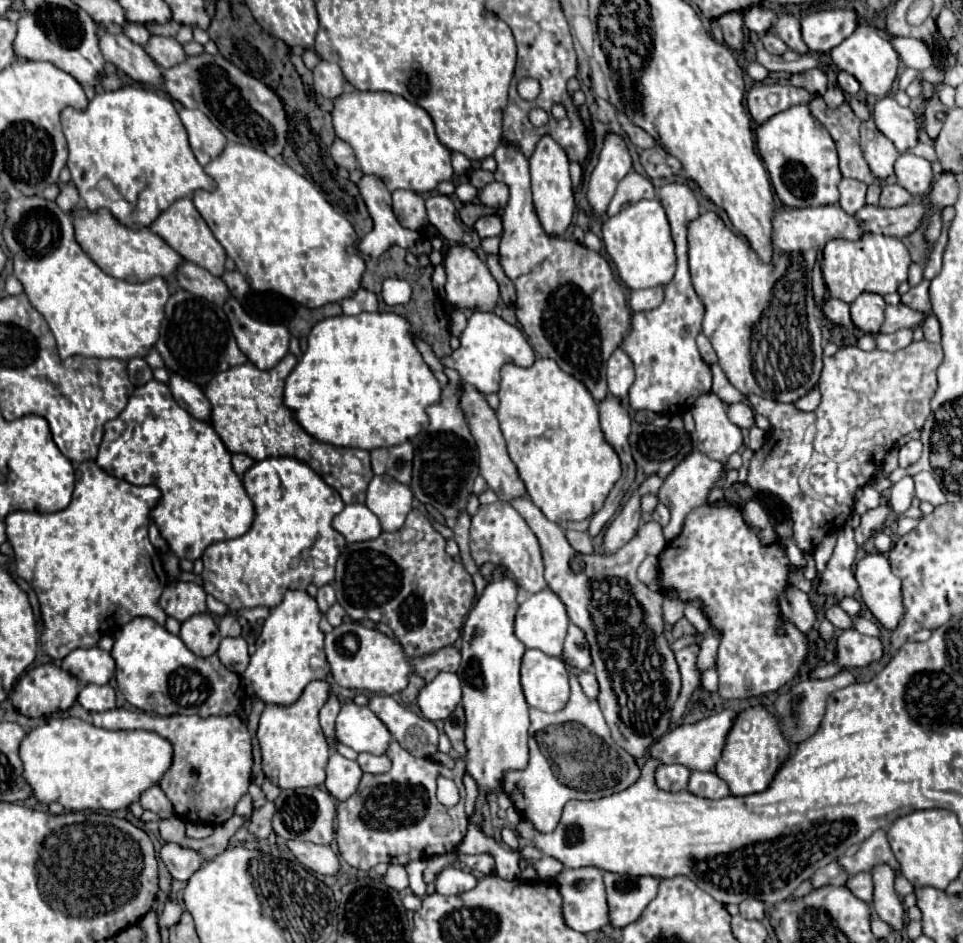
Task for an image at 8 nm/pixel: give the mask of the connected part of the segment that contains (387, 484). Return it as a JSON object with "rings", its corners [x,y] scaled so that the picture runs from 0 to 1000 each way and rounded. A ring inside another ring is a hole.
{"rings":[[[389,504],[381,519],[381,538],[394,548],[398,563],[414,563],[429,538],[429,523],[406,504]]]}

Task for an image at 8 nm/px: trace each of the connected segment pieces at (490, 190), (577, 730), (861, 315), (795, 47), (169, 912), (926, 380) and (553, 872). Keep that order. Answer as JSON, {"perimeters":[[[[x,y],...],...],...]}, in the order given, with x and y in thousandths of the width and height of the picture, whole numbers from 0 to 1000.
{"perimeters":[[[[512,192],[508,194],[499,205],[497,205],[497,213],[506,220],[516,220],[516,222],[522,222],[524,215],[529,211],[529,200],[524,198],[524,194],[518,194],[518,192]]],[[[593,716],[591,722],[593,739],[587,752],[578,756],[551,752],[549,811],[541,818],[526,818],[520,830],[539,864],[562,883],[570,883],[578,877],[589,849],[624,847],[651,837],[664,826],[659,805],[634,784],[620,743],[603,733],[597,716]]],[[[894,311],[884,321],[884,338],[898,353],[911,353],[919,338],[919,319],[915,313]]],[[[811,16],[809,22],[805,24],[803,33],[817,46],[817,50],[821,54],[828,54],[828,56],[838,56],[838,48],[834,46],[832,41],[832,27],[830,27],[830,20],[823,18],[823,16]]],[[[173,955],[171,958],[171,964],[169,964],[167,972],[165,972],[165,983],[178,983],[178,981],[182,981],[186,977],[188,968],[190,968],[190,964],[184,962],[184,958]]],[[[958,359],[958,362],[948,362],[944,368],[940,368],[940,370],[936,370],[936,372],[929,372],[929,374],[921,374],[921,372],[913,372],[913,370],[900,374],[900,372],[894,372],[892,368],[884,366],[884,368],[871,370],[865,379],[857,379],[857,381],[855,381],[855,393],[853,393],[853,402],[850,402],[850,415],[853,415],[855,423],[853,423],[853,429],[850,429],[846,436],[842,436],[842,438],[830,436],[823,427],[807,427],[807,425],[803,425],[803,423],[790,423],[788,419],[776,419],[776,425],[778,425],[778,429],[782,432],[782,436],[788,438],[788,440],[792,440],[792,442],[796,442],[799,449],[801,449],[801,457],[796,459],[794,472],[792,472],[788,478],[784,478],[782,485],[780,485],[776,514],[778,514],[782,521],[803,523],[803,525],[807,525],[813,533],[817,533],[819,544],[821,544],[821,550],[823,550],[823,572],[826,572],[826,576],[828,576],[828,580],[830,580],[832,584],[844,586],[844,582],[853,576],[853,572],[855,572],[857,567],[861,567],[861,565],[865,565],[865,563],[871,563],[871,561],[877,557],[877,552],[880,552],[880,550],[884,548],[884,544],[886,544],[888,521],[894,519],[894,516],[898,516],[900,510],[915,497],[915,491],[917,491],[919,480],[921,480],[936,463],[940,463],[942,459],[952,457],[952,455],[958,453],[958,449],[961,449],[961,444],[965,442],[965,436],[967,436],[965,425],[967,425],[967,421],[971,419],[971,415],[973,415],[973,389],[977,387],[977,383],[979,383],[979,370],[977,370],[977,366],[975,366],[975,364],[965,364],[965,362],[961,362],[961,359]]],[[[564,907],[564,911],[560,911],[560,913],[541,911],[541,922],[545,922],[549,915],[556,917],[556,922],[558,922],[558,926],[560,926],[560,930],[562,930],[564,934],[574,934],[574,932],[580,928],[580,924],[585,922],[585,917],[583,917],[578,911],[570,909],[570,907]]]]}

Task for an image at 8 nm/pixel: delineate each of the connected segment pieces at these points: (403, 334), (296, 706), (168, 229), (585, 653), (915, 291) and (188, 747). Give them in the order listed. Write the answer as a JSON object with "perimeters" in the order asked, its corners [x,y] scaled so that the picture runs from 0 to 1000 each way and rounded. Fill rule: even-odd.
{"perimeters":[[[[375,332],[375,334],[369,334],[369,336],[350,334],[350,336],[340,336],[340,338],[331,340],[321,353],[321,359],[319,359],[321,368],[319,368],[317,376],[310,381],[308,389],[302,393],[302,398],[296,404],[296,429],[306,438],[313,453],[323,463],[327,463],[335,470],[344,470],[344,472],[350,472],[350,474],[371,474],[371,476],[381,476],[381,478],[391,476],[391,474],[408,474],[412,470],[425,468],[431,461],[435,461],[441,453],[441,434],[456,427],[456,423],[458,423],[458,408],[452,402],[450,393],[439,383],[437,374],[433,372],[425,349],[427,349],[425,340],[416,334],[412,334],[412,332]]],[[[323,722],[317,729],[310,743],[306,743],[304,748],[275,750],[267,775],[267,784],[273,799],[273,818],[292,837],[331,835],[337,830],[342,792],[331,769],[331,754],[333,745],[337,745],[342,737],[344,737],[344,726],[340,722]]],[[[186,211],[182,213],[173,224],[169,224],[165,228],[165,232],[155,241],[159,247],[163,247],[165,251],[169,251],[190,275],[205,279],[209,283],[213,283],[217,290],[221,290],[223,294],[229,294],[234,290],[234,264],[229,262],[229,258],[221,251],[219,243],[215,241],[215,236],[211,234],[211,230],[207,228],[207,224],[202,222],[198,211]]],[[[591,663],[591,671],[587,678],[585,686],[585,701],[601,712],[612,712],[614,709],[614,695],[612,695],[612,684],[605,676],[605,669],[597,663]]],[[[958,296],[956,302],[944,306],[938,315],[936,315],[936,321],[940,321],[942,326],[948,326],[950,330],[956,330],[956,332],[965,332],[967,330],[967,321],[965,321],[965,298]]],[[[119,751],[109,756],[94,756],[97,769],[107,773],[153,773],[161,775],[167,782],[180,788],[180,811],[165,828],[165,835],[171,839],[180,852],[184,864],[196,873],[215,873],[229,875],[242,860],[246,849],[256,841],[261,830],[261,779],[256,769],[244,758],[225,758],[208,760],[207,758],[178,758],[159,760],[158,757],[143,752]],[[198,837],[198,841],[196,841]],[[219,869],[219,871],[215,871]]]]}

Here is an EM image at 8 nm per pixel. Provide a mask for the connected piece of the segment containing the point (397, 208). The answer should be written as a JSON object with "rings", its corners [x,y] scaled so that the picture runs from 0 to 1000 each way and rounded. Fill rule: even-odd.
{"rings":[[[408,203],[408,224],[414,236],[423,243],[437,243],[443,236],[439,209],[429,203]]]}

